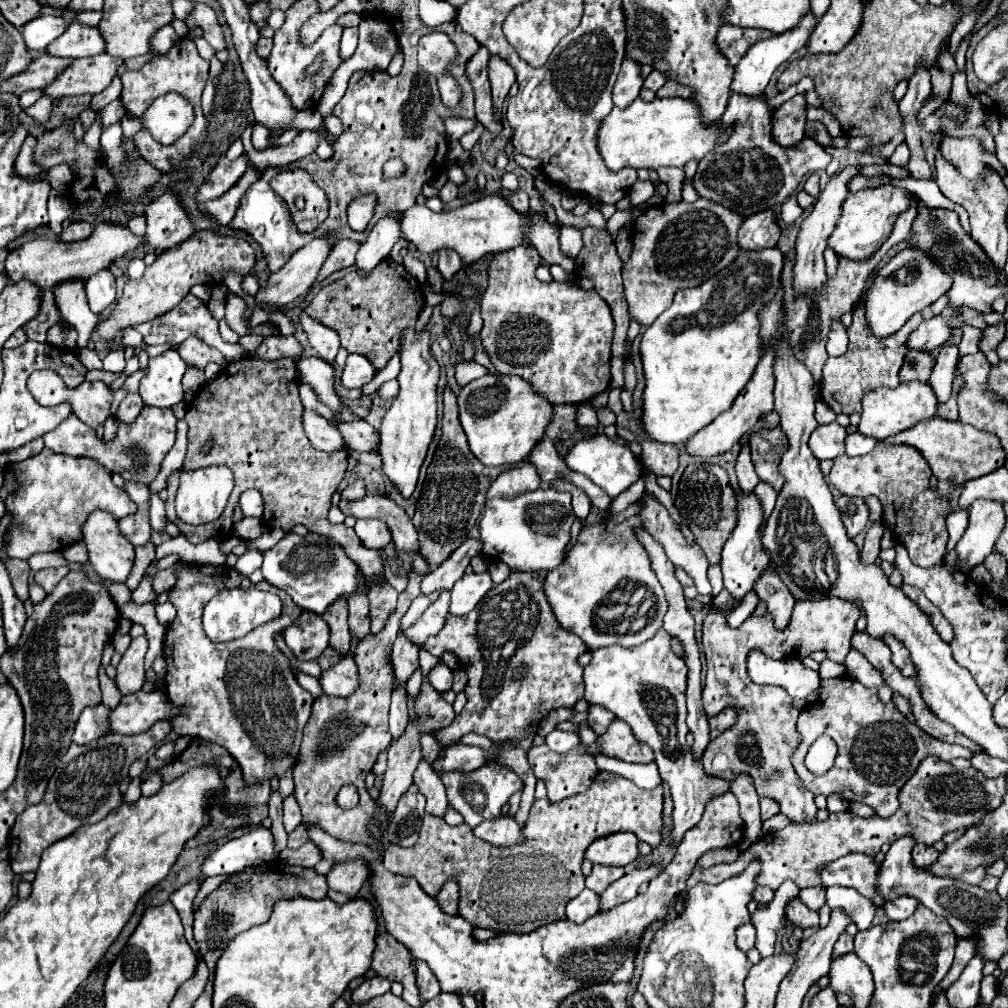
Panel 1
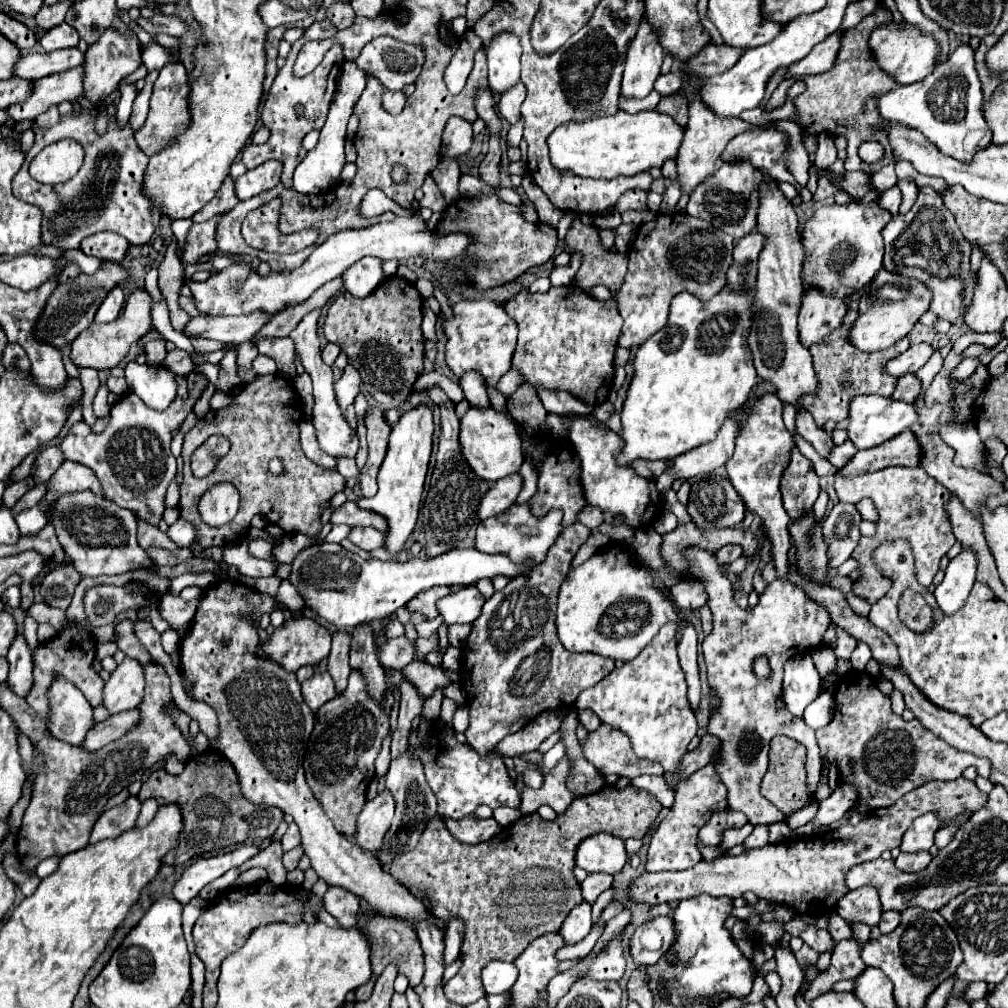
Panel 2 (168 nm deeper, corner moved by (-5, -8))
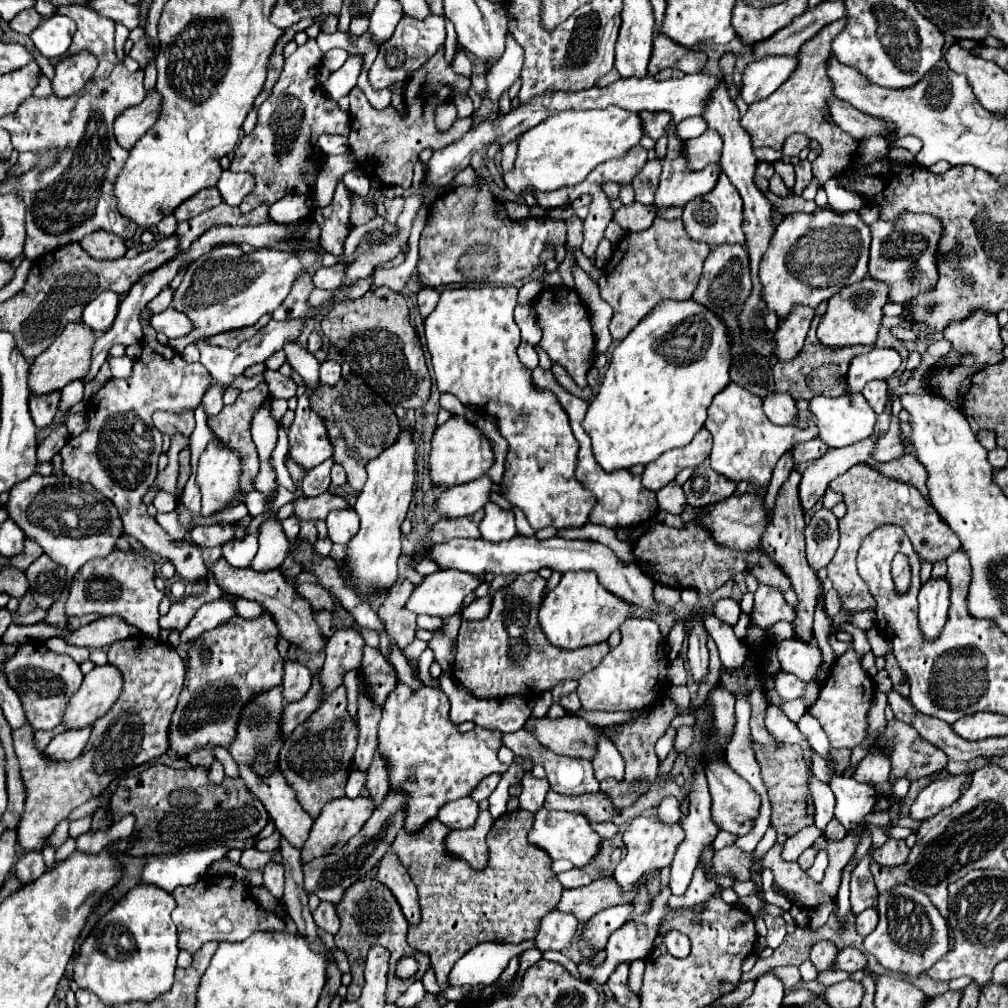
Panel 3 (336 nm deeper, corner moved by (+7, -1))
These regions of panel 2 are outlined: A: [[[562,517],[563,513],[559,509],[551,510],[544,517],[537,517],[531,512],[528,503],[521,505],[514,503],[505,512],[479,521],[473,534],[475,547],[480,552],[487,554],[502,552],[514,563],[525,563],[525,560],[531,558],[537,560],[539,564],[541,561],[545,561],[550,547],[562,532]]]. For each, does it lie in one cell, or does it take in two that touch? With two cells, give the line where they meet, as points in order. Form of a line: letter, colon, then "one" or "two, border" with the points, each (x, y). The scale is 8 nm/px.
A: one

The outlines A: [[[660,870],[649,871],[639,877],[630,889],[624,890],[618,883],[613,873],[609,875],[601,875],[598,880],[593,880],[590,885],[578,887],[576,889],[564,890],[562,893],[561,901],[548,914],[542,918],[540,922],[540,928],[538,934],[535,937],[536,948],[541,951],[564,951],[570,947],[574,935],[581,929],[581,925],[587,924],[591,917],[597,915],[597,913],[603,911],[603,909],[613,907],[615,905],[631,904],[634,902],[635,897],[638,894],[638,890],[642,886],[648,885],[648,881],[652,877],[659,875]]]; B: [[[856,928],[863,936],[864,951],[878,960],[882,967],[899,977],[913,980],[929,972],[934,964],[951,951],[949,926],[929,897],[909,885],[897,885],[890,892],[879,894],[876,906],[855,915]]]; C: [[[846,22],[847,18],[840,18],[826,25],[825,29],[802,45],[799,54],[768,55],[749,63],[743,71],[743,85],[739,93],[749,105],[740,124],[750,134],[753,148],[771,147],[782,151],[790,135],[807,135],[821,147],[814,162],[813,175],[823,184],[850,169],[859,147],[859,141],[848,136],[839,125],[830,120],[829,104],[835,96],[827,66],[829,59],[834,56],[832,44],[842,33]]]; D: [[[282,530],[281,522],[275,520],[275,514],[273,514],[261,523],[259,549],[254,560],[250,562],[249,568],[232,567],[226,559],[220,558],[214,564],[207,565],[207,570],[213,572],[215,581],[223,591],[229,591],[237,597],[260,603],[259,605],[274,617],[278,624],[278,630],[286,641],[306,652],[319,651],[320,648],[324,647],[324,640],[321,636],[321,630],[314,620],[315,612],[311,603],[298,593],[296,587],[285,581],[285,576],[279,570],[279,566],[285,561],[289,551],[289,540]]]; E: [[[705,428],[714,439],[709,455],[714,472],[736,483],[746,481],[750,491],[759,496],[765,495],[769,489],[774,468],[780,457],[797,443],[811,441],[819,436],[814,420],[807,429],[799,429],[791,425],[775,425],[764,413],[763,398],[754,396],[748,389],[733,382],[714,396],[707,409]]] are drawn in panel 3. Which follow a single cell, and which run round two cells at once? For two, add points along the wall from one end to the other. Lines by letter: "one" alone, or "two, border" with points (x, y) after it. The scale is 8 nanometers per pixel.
A: two, border (555, 908), (570, 912), (580, 925)
B: two, border (876, 906), (878, 914), (877, 924), (868, 934), (863, 936)
C: two, border (798, 54), (795, 69), (783, 83), (749, 106)
D: two, border (249, 568), (256, 570), (278, 568)
E: one

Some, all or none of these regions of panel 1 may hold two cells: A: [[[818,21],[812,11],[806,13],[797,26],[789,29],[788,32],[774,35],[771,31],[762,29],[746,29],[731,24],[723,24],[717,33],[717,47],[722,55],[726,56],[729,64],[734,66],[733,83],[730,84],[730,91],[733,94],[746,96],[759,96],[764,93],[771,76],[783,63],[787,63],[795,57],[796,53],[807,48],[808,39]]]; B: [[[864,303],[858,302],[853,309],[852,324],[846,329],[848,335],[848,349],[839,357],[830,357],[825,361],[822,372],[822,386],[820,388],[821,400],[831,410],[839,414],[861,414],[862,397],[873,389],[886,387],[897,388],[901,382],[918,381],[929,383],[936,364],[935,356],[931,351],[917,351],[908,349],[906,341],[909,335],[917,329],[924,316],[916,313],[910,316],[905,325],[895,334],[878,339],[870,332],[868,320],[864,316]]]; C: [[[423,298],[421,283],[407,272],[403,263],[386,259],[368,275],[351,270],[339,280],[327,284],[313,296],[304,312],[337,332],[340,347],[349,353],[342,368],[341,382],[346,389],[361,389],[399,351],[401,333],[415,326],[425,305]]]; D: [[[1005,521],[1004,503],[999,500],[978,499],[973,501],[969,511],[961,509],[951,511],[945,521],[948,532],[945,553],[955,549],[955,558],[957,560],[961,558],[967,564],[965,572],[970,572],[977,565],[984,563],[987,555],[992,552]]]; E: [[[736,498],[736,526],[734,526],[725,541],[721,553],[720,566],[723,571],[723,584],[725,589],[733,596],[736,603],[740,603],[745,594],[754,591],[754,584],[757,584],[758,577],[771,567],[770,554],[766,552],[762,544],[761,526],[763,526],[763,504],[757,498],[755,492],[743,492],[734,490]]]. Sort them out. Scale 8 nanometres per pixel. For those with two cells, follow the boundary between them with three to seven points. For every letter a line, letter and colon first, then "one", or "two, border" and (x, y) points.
A: two, border (773, 36), (755, 41), (736, 63), (735, 67)
B: two, border (908, 349), (898, 371), (898, 378), (901, 381)
C: two, border (349, 353), (361, 353), (378, 370)
D: two, border (968, 511), (968, 523), (962, 536), (956, 542), (955, 548)
E: one

